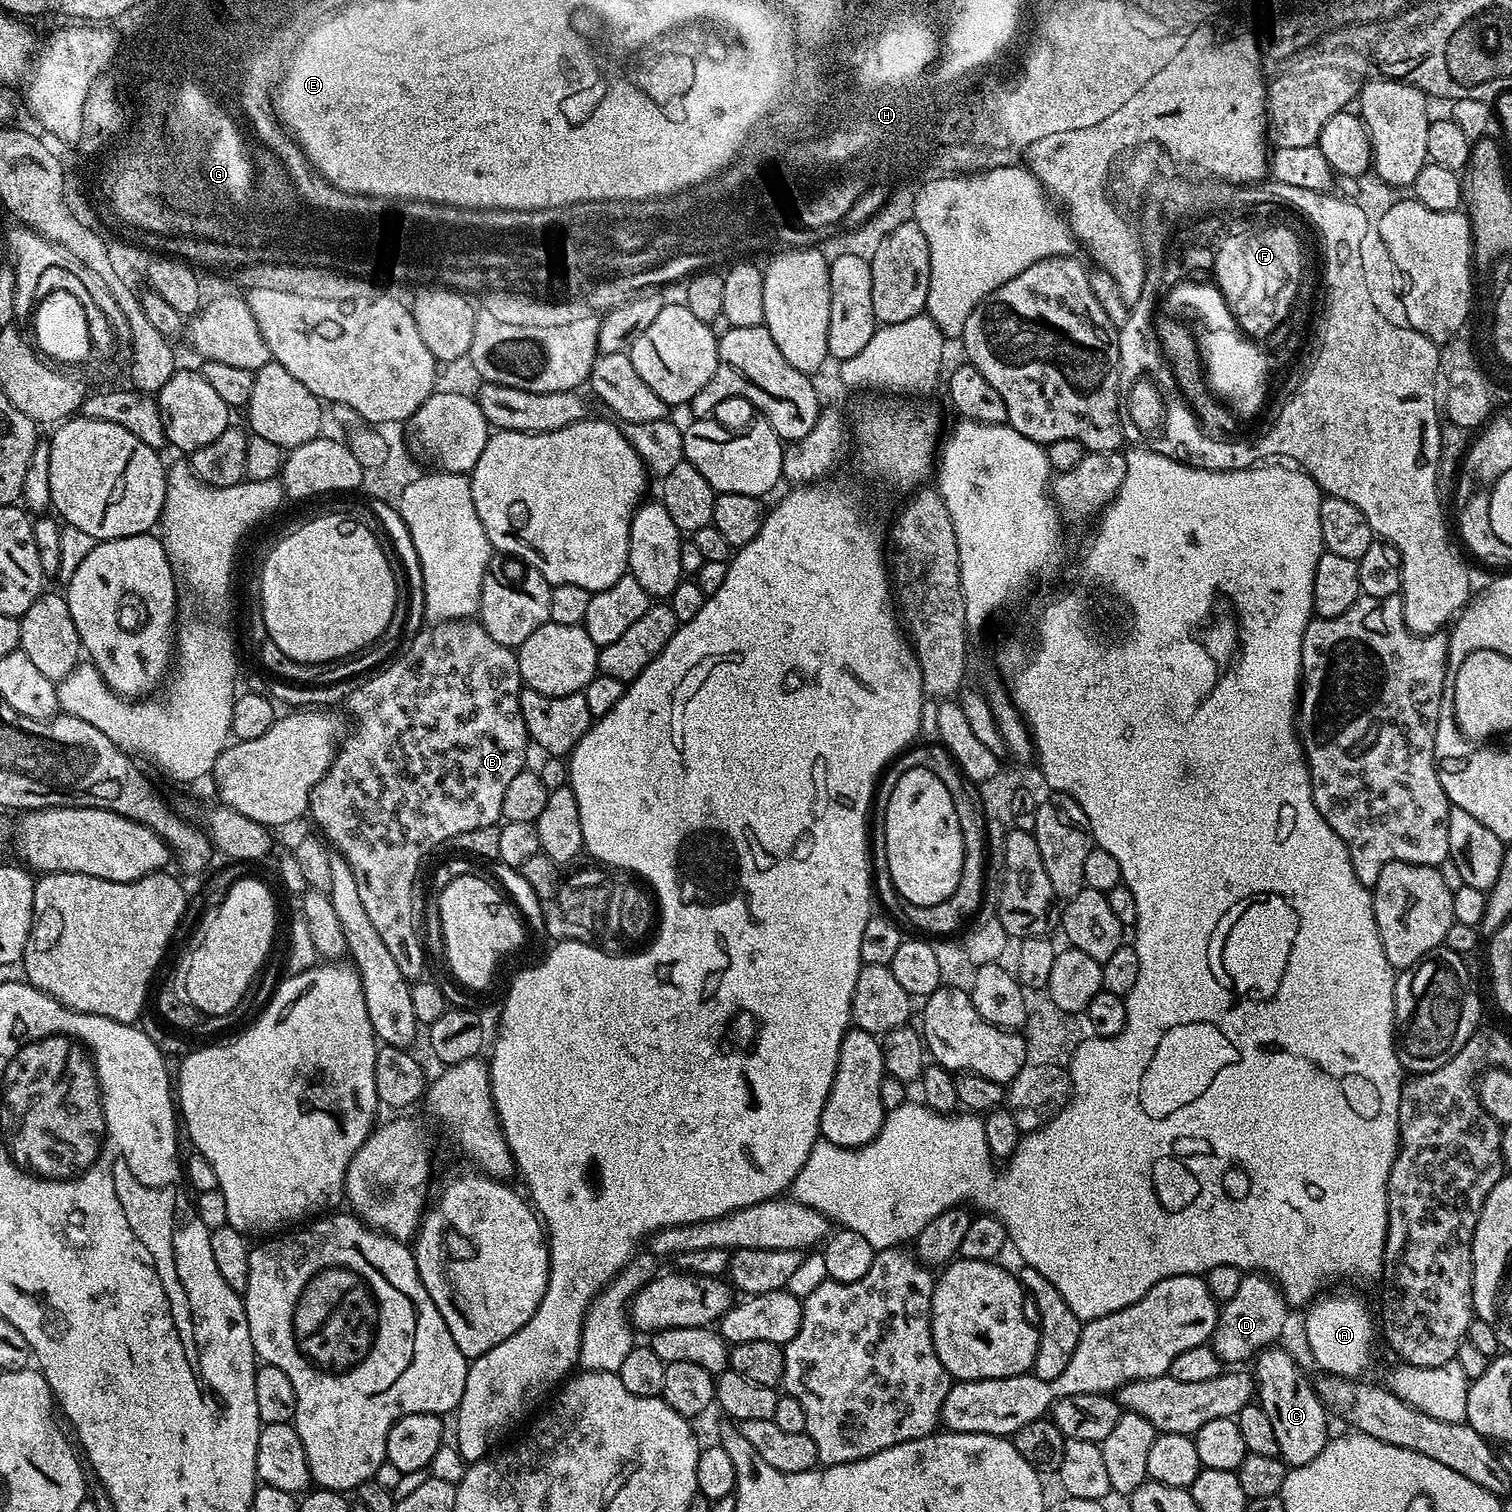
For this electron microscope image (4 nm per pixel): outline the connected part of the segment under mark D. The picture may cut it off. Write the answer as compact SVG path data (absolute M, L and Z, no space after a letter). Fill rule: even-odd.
M1245 1274L1238 1286L1238 1294L1219 1309L1212 1331L1210 1347L1222 1362L1248 1360L1260 1355L1265 1348L1273 1347L1288 1324L1290 1305L1284 1299L1279 1284L1267 1274Z

